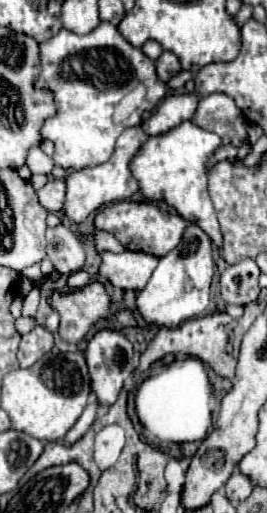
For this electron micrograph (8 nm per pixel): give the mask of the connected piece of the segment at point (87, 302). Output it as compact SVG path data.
M92 281L82 289L70 289L68 293L52 291L48 305L60 315L58 335L66 343L80 343L90 327L100 319L110 319L112 299L102 281Z

